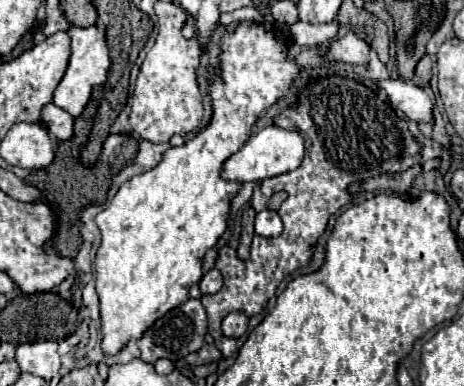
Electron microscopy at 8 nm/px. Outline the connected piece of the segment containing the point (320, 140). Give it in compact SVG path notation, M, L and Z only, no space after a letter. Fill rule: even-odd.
M338 76L308 84L298 106L294 110L284 110L274 124L290 130L294 130L296 124L306 140L306 158L294 172L262 180L260 184L262 192L288 192L286 202L282 202L278 210L284 222L284 232L278 238L256 236L246 261L238 260L236 250L228 245L218 252L216 268L220 272L224 270L224 286L214 296L202 296L202 304L208 312L208 332L216 340L214 344L224 358L230 358L238 348L234 338L223 335L220 338L220 322L234 310L242 310L246 316L262 312L278 284L290 272L308 264L312 244L326 230L328 218L350 202L346 190L348 184L384 172L404 172L420 158L420 144L412 138L406 120L396 118L394 110L370 88Z

